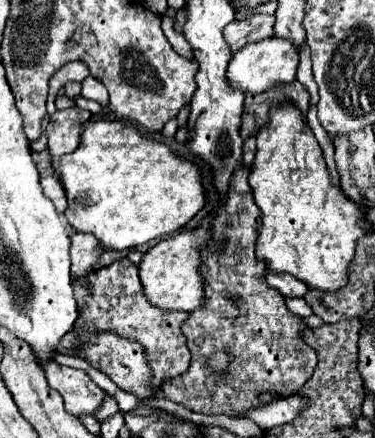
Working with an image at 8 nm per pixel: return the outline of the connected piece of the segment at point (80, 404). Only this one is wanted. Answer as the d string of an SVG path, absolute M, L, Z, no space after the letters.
M51 361L43 367L43 371L47 375L49 385L63 395L65 409L71 415L95 415L95 411L101 409L105 391L97 387L83 369L71 369Z

